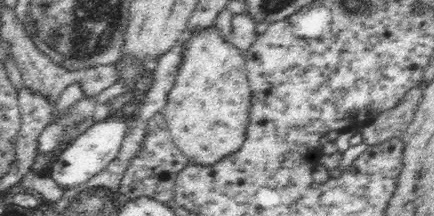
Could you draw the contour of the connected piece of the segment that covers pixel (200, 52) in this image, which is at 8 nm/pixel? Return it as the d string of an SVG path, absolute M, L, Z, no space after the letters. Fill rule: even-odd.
M215 26L194 30L182 47L184 58L162 115L173 143L189 162L203 167L214 165L224 156L238 152L246 140L252 91L244 53L225 40Z

